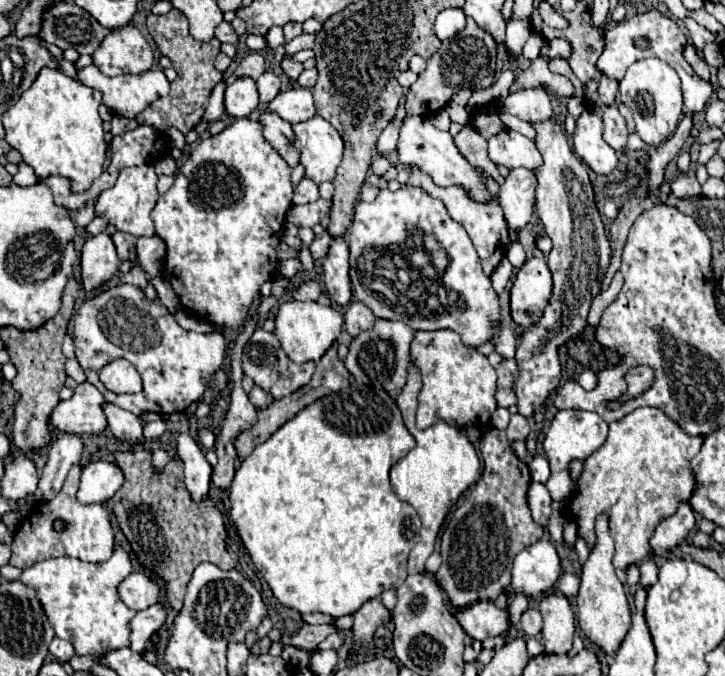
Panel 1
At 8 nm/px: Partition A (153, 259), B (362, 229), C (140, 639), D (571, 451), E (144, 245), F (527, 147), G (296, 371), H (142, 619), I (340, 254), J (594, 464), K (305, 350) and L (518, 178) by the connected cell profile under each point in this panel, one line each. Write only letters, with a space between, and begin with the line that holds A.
A E
B
C H
D
F
G
I
J
K
L

